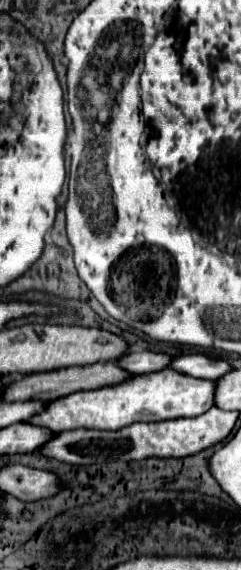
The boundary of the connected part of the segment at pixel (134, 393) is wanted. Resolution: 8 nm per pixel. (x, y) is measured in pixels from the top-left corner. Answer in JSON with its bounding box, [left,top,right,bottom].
[24,370,214,434]

